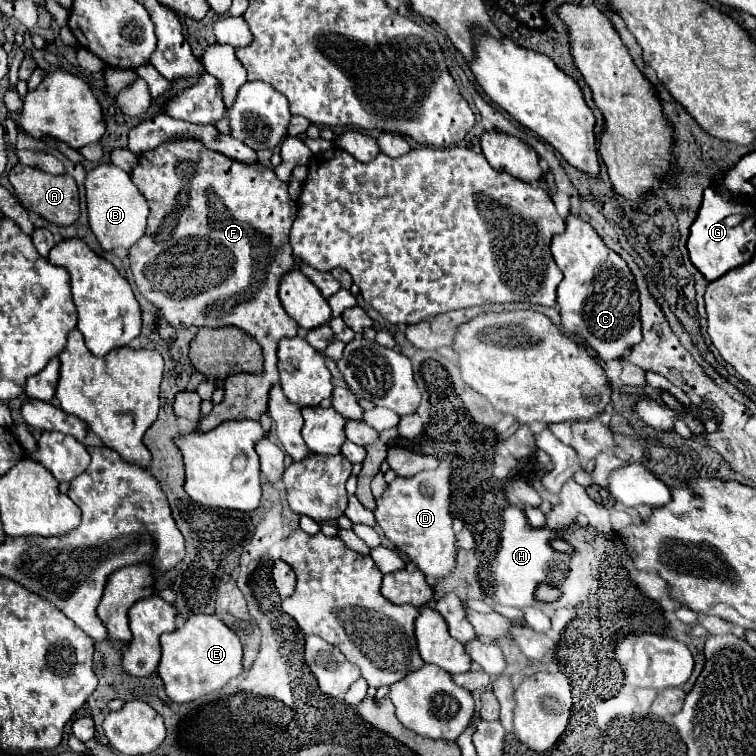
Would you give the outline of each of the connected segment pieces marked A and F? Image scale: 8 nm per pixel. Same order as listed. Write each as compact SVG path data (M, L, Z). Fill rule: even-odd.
M19 162L9 172L9 182L15 188L15 194L17 194L19 202L23 204L23 208L33 210L35 214L39 214L45 220L59 224L59 226L69 226L69 224L77 222L77 218L79 218L79 192L77 192L75 180L69 174L53 176L53 174L47 174L39 168L31 168L31 166L25 166Z
M169 140L155 150L143 152L135 166L133 182L151 208L145 236L129 248L129 264L139 292L161 310L173 328L235 326L255 338L263 348L263 372L255 376L229 376L225 380L225 400L219 406L213 406L209 416L201 418L197 430L207 432L225 420L259 420L267 410L267 392L271 390L271 384L279 382L277 344L281 338L291 338L299 330L295 320L283 310L277 296L283 276L295 266L289 232L297 216L297 204L289 200L287 182L281 182L275 172L263 164L243 166L205 148L199 140Z

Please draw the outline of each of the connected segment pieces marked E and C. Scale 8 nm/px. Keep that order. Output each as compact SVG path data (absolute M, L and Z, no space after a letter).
M189 616L181 628L161 636L161 650L163 654L157 670L165 684L167 696L177 704L207 696L243 672L239 636L235 636L235 632L229 630L217 616Z
M567 214L565 218L565 232L555 234L551 240L551 252L553 260L563 272L563 280L557 286L557 304L563 328L569 334L575 334L583 338L599 356L601 362L609 362L619 358L627 348L641 342L641 320L639 320L639 292L635 286L635 278L625 264L625 260L605 246L601 236L593 230L589 222L583 218L575 218L573 214Z

